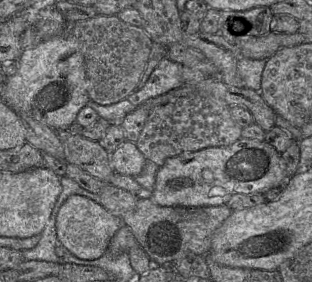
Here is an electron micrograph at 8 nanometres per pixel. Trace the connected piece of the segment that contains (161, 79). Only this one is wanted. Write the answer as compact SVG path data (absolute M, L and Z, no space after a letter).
M167 57L163 58L152 71L147 82L126 99L137 107L148 99L183 86L183 67L181 64L171 61Z

